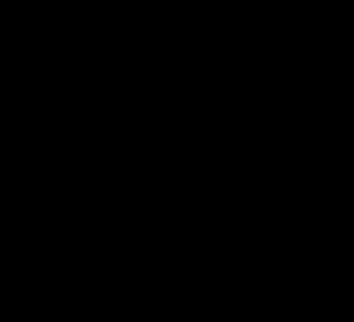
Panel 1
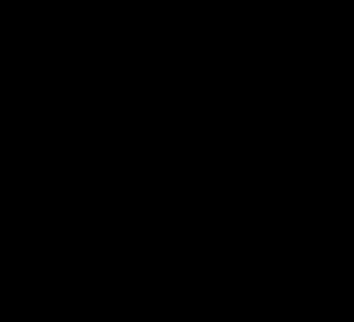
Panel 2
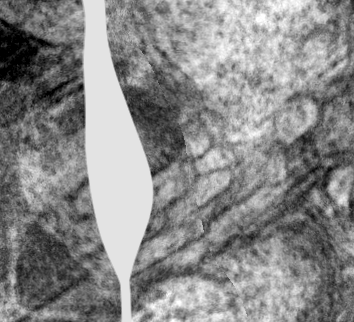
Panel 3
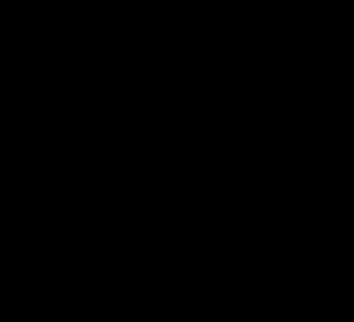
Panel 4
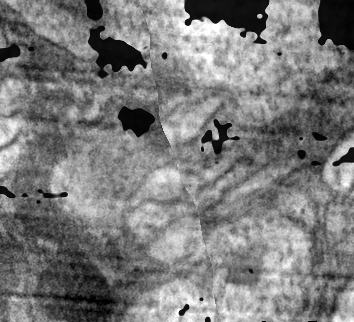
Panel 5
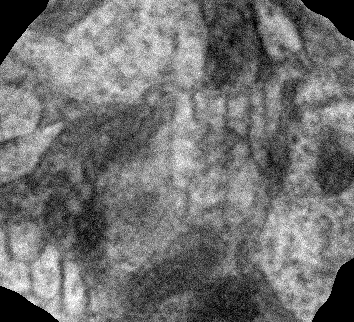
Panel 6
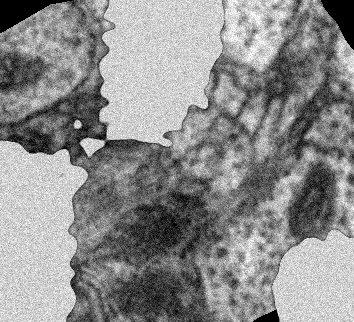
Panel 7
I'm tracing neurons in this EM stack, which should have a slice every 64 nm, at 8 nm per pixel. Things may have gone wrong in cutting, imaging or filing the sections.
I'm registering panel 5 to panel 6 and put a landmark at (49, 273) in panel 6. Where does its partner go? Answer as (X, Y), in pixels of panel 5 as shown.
(5, 130)

